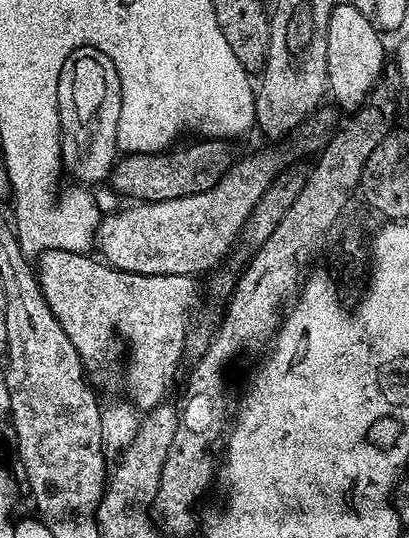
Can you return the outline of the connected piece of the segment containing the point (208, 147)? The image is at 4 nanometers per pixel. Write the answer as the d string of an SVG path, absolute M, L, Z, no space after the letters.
M199 138L194 142L196 144L191 144L188 148L135 150L130 154L120 155L115 161L114 168L111 169L109 185L111 184L113 191L128 196L128 201L149 203L212 190L217 186L218 180L230 170L233 163L232 145L225 140L206 138Z

